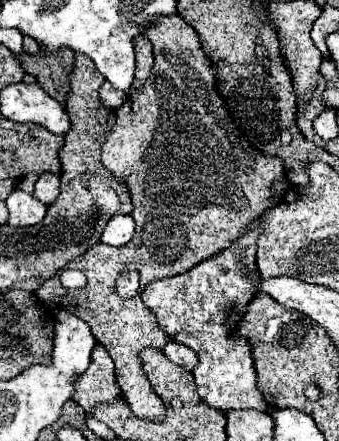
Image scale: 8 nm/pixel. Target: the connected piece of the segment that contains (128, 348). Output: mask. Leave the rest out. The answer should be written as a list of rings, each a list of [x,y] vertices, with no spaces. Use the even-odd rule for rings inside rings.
[[[168,16],[156,20],[154,26],[146,28],[144,36],[154,46],[152,74],[142,90],[132,88],[128,92],[126,102],[116,110],[114,128],[102,144],[102,164],[112,172],[114,178],[126,184],[130,192],[136,232],[130,244],[114,248],[98,242],[94,244],[94,248],[90,248],[90,252],[84,252],[82,256],[78,256],[78,260],[66,264],[66,270],[76,268],[86,274],[88,282],[84,288],[64,288],[58,280],[60,272],[56,272],[50,280],[46,280],[46,284],[38,288],[36,296],[42,302],[50,302],[56,296],[66,298],[66,304],[62,304],[62,308],[82,318],[90,326],[98,344],[102,344],[110,352],[110,358],[116,364],[118,384],[134,416],[142,420],[162,422],[166,414],[166,404],[162,404],[162,398],[150,388],[150,380],[146,380],[146,374],[142,372],[142,360],[138,360],[138,352],[142,348],[162,350],[168,344],[168,336],[158,328],[154,314],[142,304],[140,292],[146,284],[166,276],[182,274],[194,264],[228,248],[254,216],[276,204],[272,200],[272,182],[284,176],[284,162],[280,160],[280,156],[266,156],[264,152],[258,152],[234,124],[226,108],[224,96],[218,92],[216,86],[218,74],[214,62],[202,50],[202,40],[200,36],[196,36],[190,24],[186,24],[180,16]],[[124,272],[140,274],[140,290],[132,298],[122,298],[116,292],[116,280]]]

